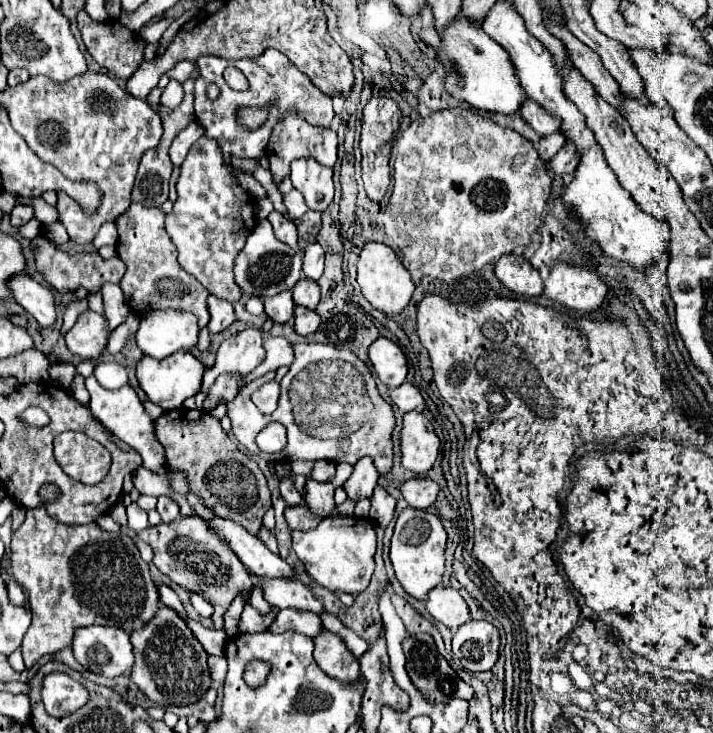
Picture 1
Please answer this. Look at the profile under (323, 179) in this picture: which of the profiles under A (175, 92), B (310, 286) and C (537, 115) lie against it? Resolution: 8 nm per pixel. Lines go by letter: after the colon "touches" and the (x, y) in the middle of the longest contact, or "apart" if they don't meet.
A: apart
B: apart
C: apart

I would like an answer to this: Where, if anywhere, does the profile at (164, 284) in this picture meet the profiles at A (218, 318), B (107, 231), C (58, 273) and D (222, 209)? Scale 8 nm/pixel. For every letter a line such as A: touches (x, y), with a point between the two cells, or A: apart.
A: touches (208, 310)
B: touches (116, 232)
C: touches (124, 264)
D: touches (179, 262)

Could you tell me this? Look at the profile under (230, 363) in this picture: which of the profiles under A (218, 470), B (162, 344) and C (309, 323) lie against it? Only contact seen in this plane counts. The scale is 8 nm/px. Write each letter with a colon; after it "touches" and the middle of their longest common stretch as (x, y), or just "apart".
A: touches (192, 409)
B: apart
C: apart

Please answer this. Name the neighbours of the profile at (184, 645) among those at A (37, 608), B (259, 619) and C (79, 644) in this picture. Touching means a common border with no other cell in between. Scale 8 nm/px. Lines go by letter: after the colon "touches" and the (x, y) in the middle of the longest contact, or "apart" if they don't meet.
A: touches (146, 621)
B: apart
C: touches (132, 653)

